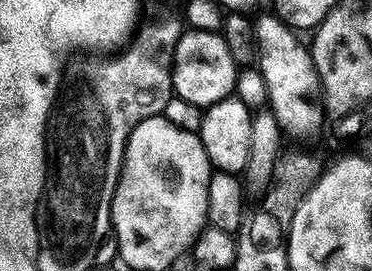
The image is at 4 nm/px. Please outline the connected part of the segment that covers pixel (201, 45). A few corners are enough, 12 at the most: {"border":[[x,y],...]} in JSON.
{"border":[[187,29],[171,65],[174,94],[206,109],[235,90],[219,31]]}

